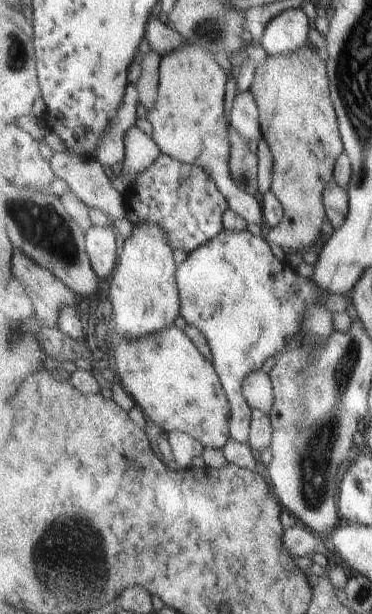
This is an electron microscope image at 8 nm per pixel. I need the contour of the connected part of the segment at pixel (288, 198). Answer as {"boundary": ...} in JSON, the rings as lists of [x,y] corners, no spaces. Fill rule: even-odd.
{"boundary":[[[314,28],[310,30],[309,42],[291,56],[268,55],[266,64],[254,73],[248,89],[253,93],[252,103],[259,111],[261,130],[274,159],[271,190],[285,209],[282,223],[278,227],[269,229],[265,239],[270,245],[279,245],[288,252],[303,252],[311,249],[316,239],[320,237],[322,225],[327,218],[323,193],[330,183],[335,181],[333,172],[335,163],[345,151],[339,117],[331,98],[328,65],[327,37],[320,35],[317,28]]]}

